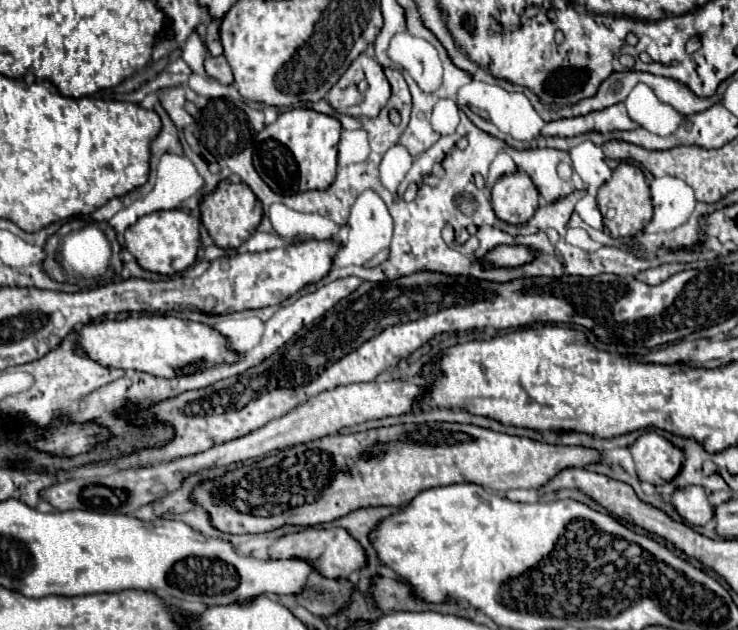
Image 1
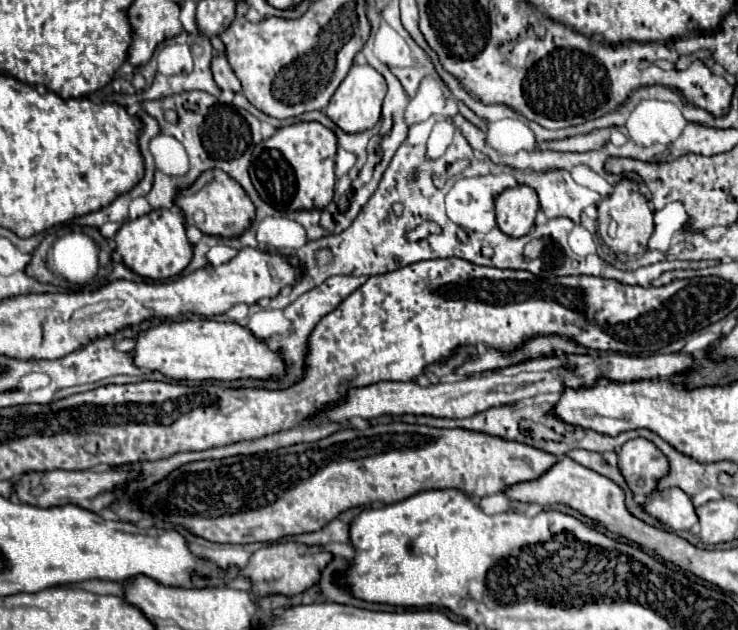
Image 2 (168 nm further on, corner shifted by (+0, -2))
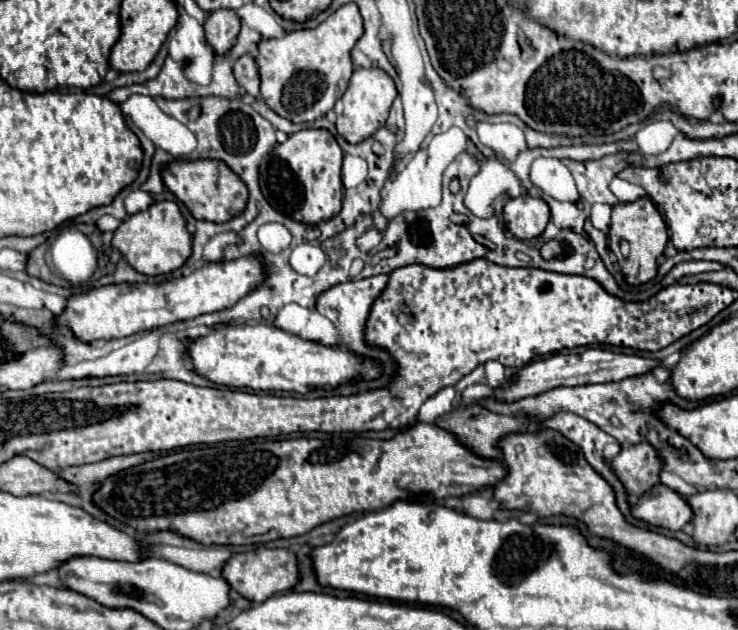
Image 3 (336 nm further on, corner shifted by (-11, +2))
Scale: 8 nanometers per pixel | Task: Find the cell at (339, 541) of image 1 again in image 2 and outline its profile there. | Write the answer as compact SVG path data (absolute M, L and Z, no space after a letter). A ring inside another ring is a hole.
M286 541L286 543L274 543L274 545L264 545L260 547L250 561L240 569L240 575L248 577L252 583L252 595L298 595L310 589L312 585L318 583L320 571L328 565L332 559L330 553L322 551L320 547L308 547L302 543Z

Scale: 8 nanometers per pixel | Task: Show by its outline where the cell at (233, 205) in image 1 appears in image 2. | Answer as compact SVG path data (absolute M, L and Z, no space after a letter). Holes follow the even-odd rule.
M204 171L190 187L178 191L174 203L182 209L184 219L188 225L198 227L206 235L220 235L220 237L240 237L254 219L254 207L244 189L234 181L228 179L224 171Z

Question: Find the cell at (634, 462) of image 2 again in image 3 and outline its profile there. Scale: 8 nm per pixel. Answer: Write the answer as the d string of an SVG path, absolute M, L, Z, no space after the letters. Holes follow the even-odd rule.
M637 443L623 449L611 461L611 467L631 495L643 495L643 491L649 491L659 483L663 459L659 459L659 453L651 443Z

